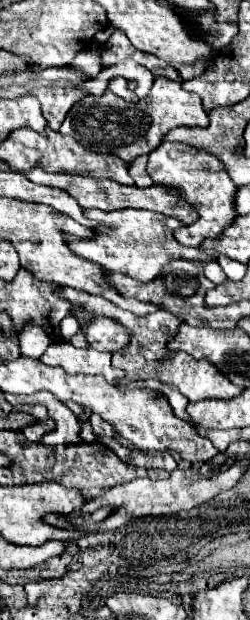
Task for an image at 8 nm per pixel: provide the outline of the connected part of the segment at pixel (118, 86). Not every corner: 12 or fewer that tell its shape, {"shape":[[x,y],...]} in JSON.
{"shape":[[117,76],[111,79],[108,89],[128,102],[138,97],[127,88],[127,80]]}

